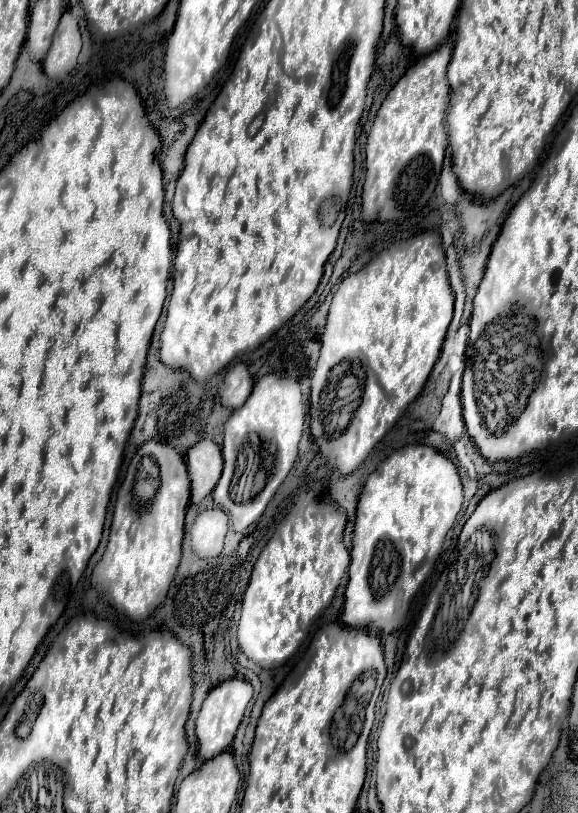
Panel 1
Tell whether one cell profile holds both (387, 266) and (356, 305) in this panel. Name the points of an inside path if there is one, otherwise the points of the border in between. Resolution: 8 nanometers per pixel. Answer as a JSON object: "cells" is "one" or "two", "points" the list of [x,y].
{"cells":"one","points":[[364,300]]}

